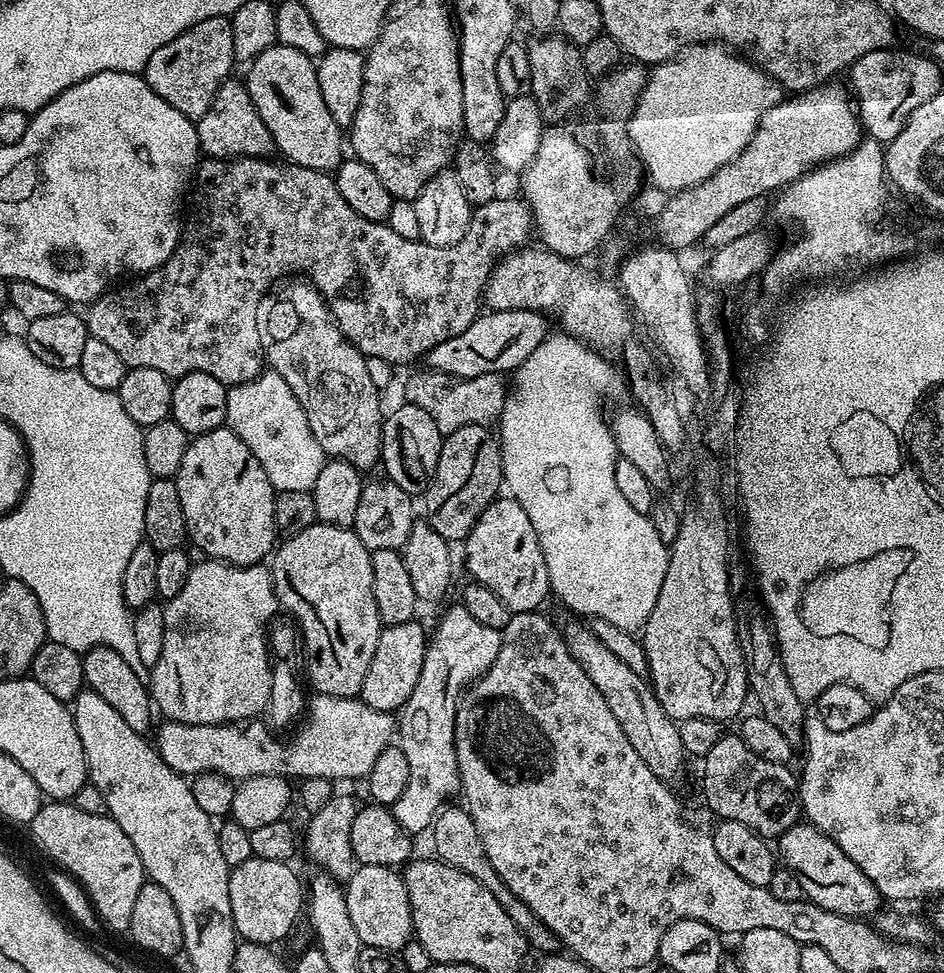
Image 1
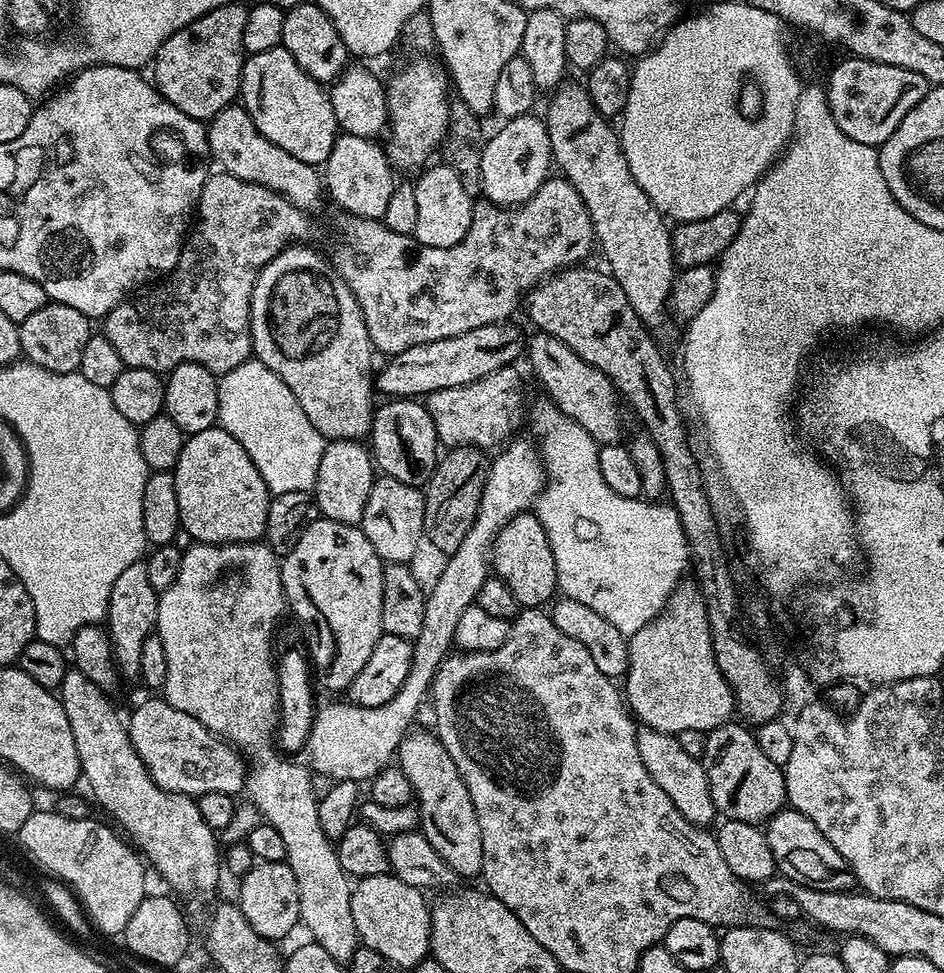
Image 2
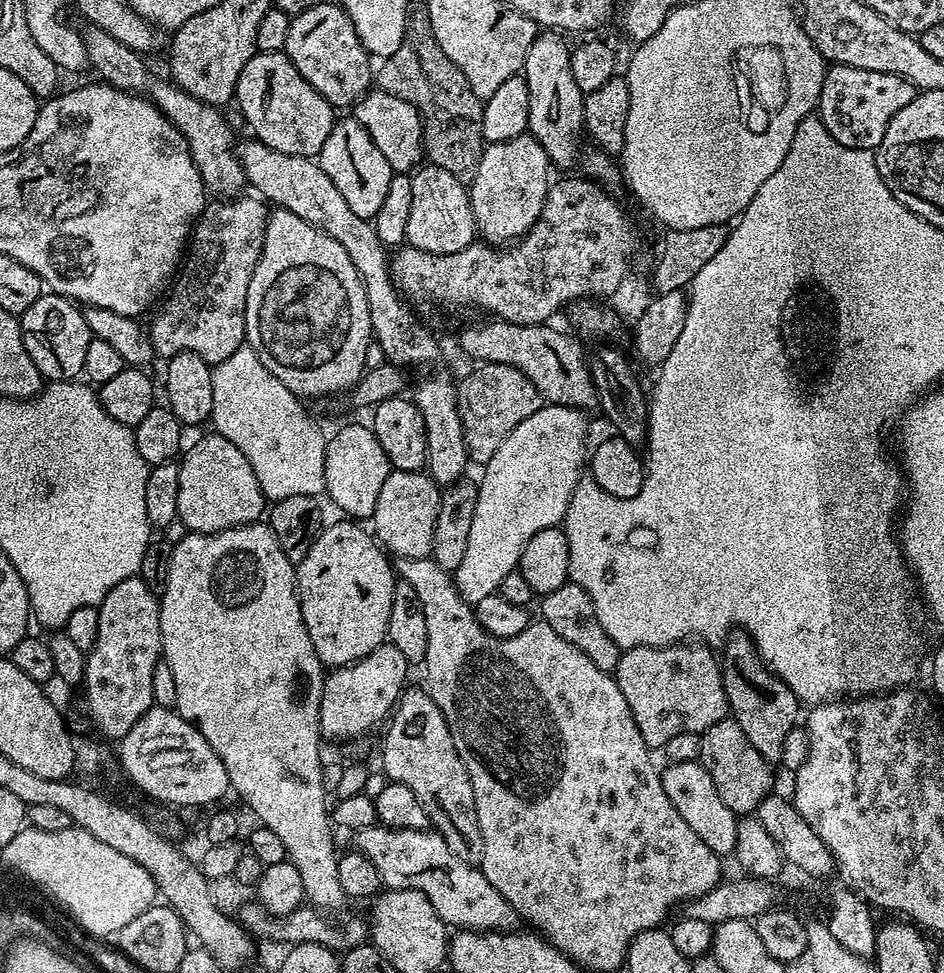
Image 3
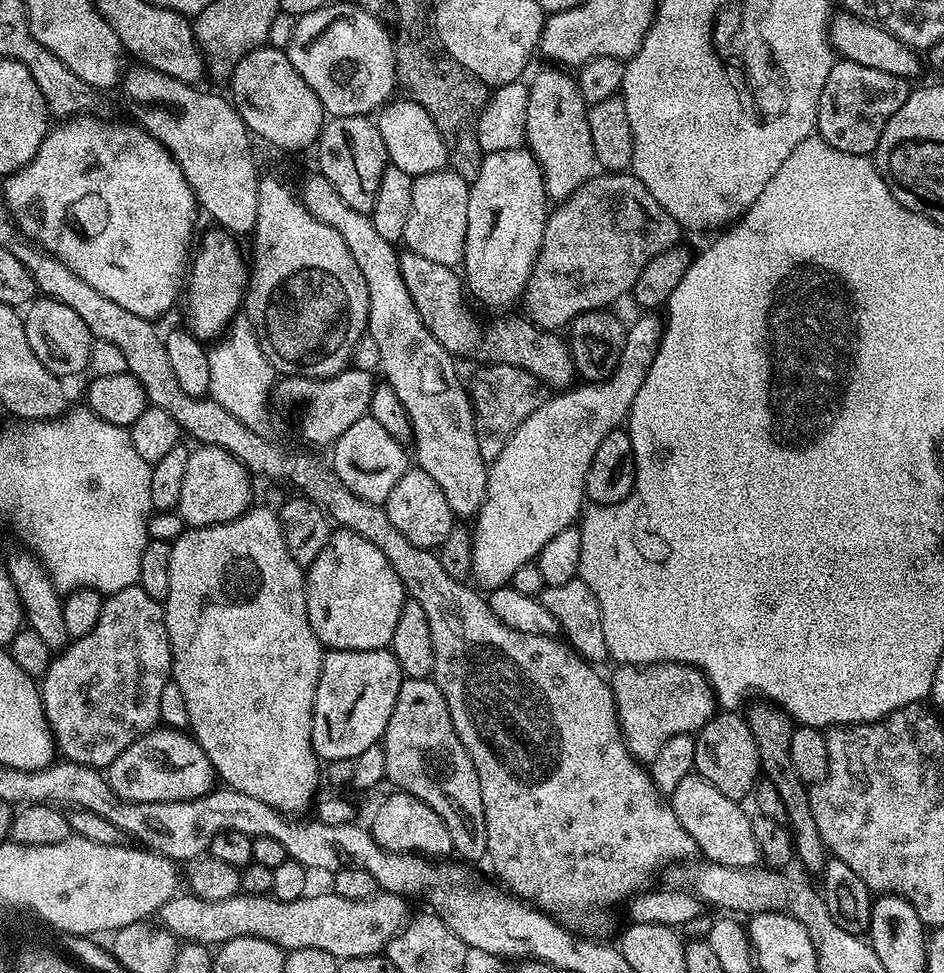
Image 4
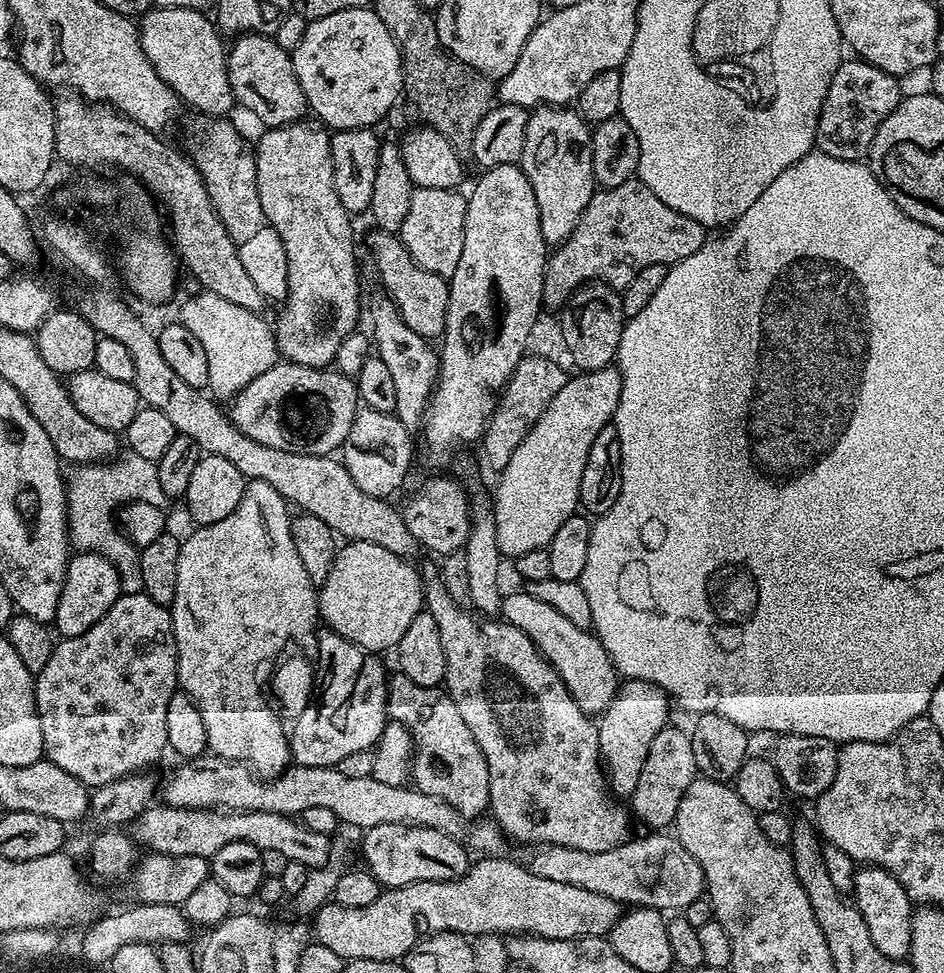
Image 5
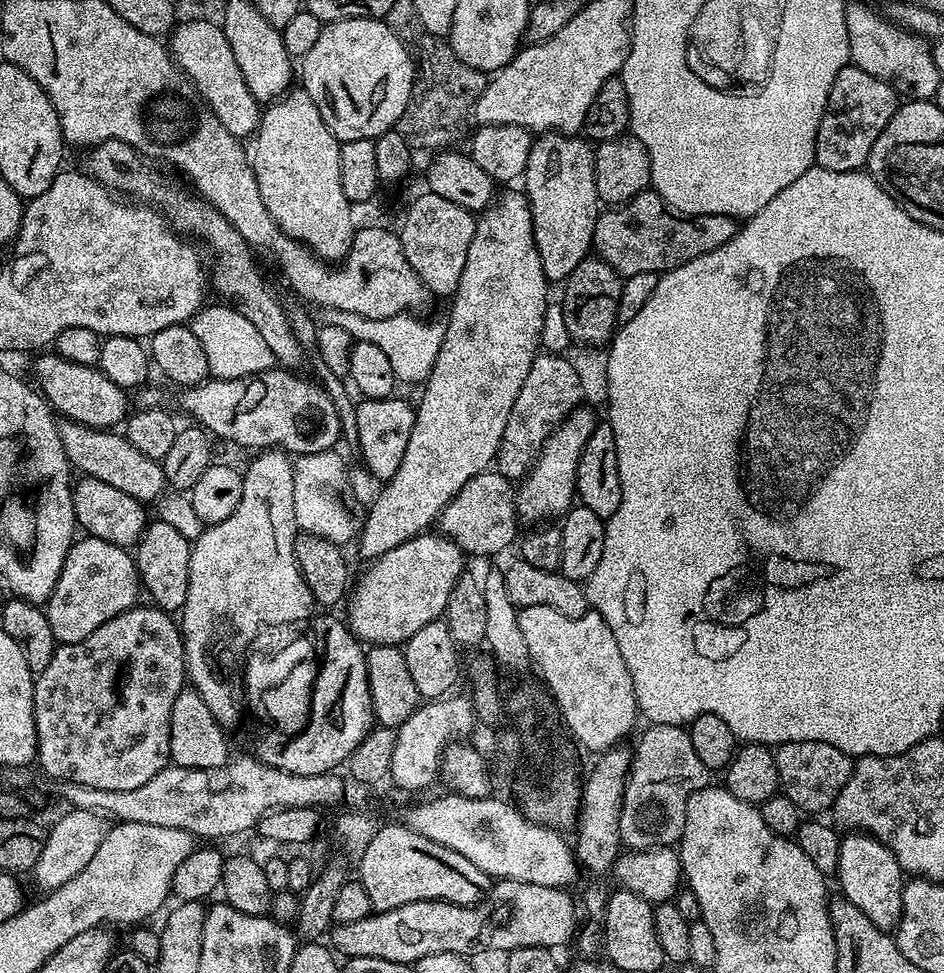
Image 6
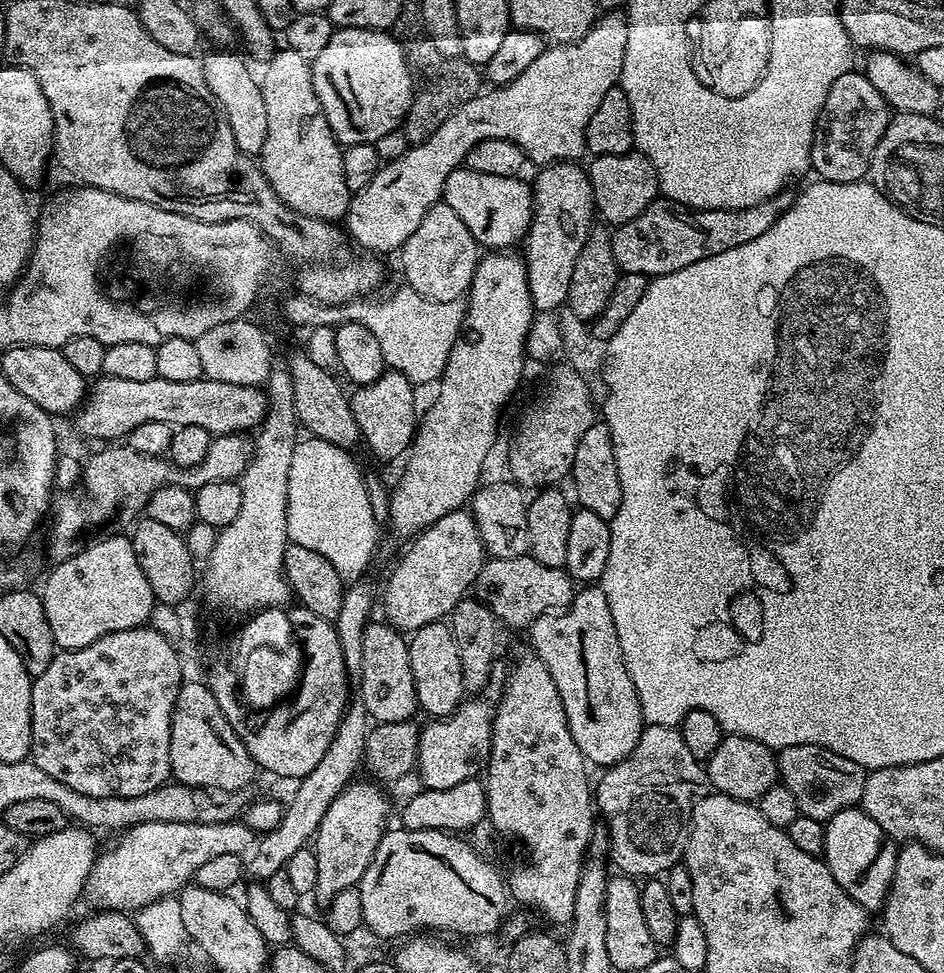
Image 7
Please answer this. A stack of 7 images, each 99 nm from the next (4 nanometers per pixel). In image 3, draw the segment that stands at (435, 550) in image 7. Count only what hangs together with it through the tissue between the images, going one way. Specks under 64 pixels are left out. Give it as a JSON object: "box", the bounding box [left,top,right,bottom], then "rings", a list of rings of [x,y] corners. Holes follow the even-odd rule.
{"box":[295,522,397,670],"rings":[[[344,522],[348,524],[332,524],[321,527],[316,533],[315,540],[312,541],[312,545],[308,547],[307,554],[298,561],[295,565],[296,569],[296,594],[300,597],[300,609],[302,610],[302,618],[304,619],[304,625],[306,630],[310,634],[310,642],[314,646],[314,654],[321,662],[321,665],[325,669],[335,670],[337,668],[346,668],[356,663],[363,656],[369,656],[375,648],[385,643],[388,634],[388,623],[390,622],[390,602],[394,596],[394,586],[396,585],[397,577],[394,575],[393,565],[390,563],[389,557],[385,555],[379,544],[367,531],[364,532],[359,528],[359,523],[356,522]]]}

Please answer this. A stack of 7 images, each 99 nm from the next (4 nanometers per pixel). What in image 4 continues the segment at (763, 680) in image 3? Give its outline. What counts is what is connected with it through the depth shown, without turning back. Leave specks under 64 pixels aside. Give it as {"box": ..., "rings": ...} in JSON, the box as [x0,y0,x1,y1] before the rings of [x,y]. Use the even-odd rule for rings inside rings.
{"box":[746,704,826,874],"rings":[[[756,704],[749,712],[746,712],[750,734],[754,738],[758,750],[760,770],[763,779],[772,784],[774,790],[778,790],[778,798],[784,807],[786,827],[792,834],[795,859],[801,860],[812,871],[812,874],[818,874],[824,868],[826,849],[822,842],[822,834],[818,834],[818,826],[814,823],[814,816],[810,814],[808,788],[796,777],[792,770],[790,738],[792,737],[794,721],[787,712],[779,707],[764,704]]]}

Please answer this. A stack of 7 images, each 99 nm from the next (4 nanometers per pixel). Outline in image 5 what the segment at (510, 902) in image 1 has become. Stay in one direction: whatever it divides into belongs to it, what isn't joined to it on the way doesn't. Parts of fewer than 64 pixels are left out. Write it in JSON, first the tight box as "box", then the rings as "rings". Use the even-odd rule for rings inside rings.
{"box":[386,674,490,818],"rings":[[[396,674],[396,677],[391,680],[392,677],[386,684],[388,719],[393,724],[403,724],[412,736],[414,751],[410,780],[414,788],[424,795],[433,795],[434,798],[440,798],[448,803],[461,818],[483,817],[489,811],[490,774],[486,766],[486,758],[482,758],[482,750],[478,750],[478,742],[474,742],[466,722],[462,722],[462,714],[458,714],[458,706],[454,706],[454,702],[443,687],[418,686],[418,682],[410,682],[410,678],[402,674]]]}

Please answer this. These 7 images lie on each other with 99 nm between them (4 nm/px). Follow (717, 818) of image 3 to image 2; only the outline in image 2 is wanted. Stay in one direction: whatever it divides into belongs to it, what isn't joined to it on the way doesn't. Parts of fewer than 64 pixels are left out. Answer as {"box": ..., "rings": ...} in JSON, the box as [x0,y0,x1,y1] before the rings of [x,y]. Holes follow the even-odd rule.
{"box":[636,727,718,826],"rings":[[[641,727],[636,734],[636,745],[650,778],[654,778],[654,782],[658,782],[658,786],[666,790],[666,798],[670,798],[670,802],[678,806],[682,818],[697,826],[708,826],[712,819],[717,819],[718,813],[714,798],[710,798],[710,782],[706,778],[703,763],[697,757],[686,754],[673,733]]]}

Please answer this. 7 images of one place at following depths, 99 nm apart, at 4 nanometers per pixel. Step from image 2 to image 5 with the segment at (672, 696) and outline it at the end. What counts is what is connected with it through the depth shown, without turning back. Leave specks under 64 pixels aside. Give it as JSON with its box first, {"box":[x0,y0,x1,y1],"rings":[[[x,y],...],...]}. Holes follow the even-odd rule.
{"box":[599,679,670,797],"rings":[[[625,679],[617,687],[616,697],[608,709],[599,717],[600,754],[606,765],[611,791],[617,797],[631,797],[636,788],[638,774],[642,774],[642,762],[646,762],[646,754],[650,754],[650,742],[654,742],[654,738],[669,727],[668,704],[670,708],[668,693],[663,692],[657,684]]]}

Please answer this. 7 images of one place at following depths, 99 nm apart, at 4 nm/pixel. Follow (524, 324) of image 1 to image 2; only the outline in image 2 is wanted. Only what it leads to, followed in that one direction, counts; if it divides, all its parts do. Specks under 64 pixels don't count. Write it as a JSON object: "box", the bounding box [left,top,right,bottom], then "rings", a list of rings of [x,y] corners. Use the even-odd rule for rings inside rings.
{"box":[374,322,525,398],"rings":[[[512,322],[478,326],[454,338],[442,338],[438,342],[402,350],[402,354],[389,359],[386,370],[375,373],[374,384],[388,398],[424,398],[434,390],[466,386],[478,378],[486,378],[486,374],[494,374],[494,370],[515,365],[525,348],[525,341],[520,341],[520,332]]]}

